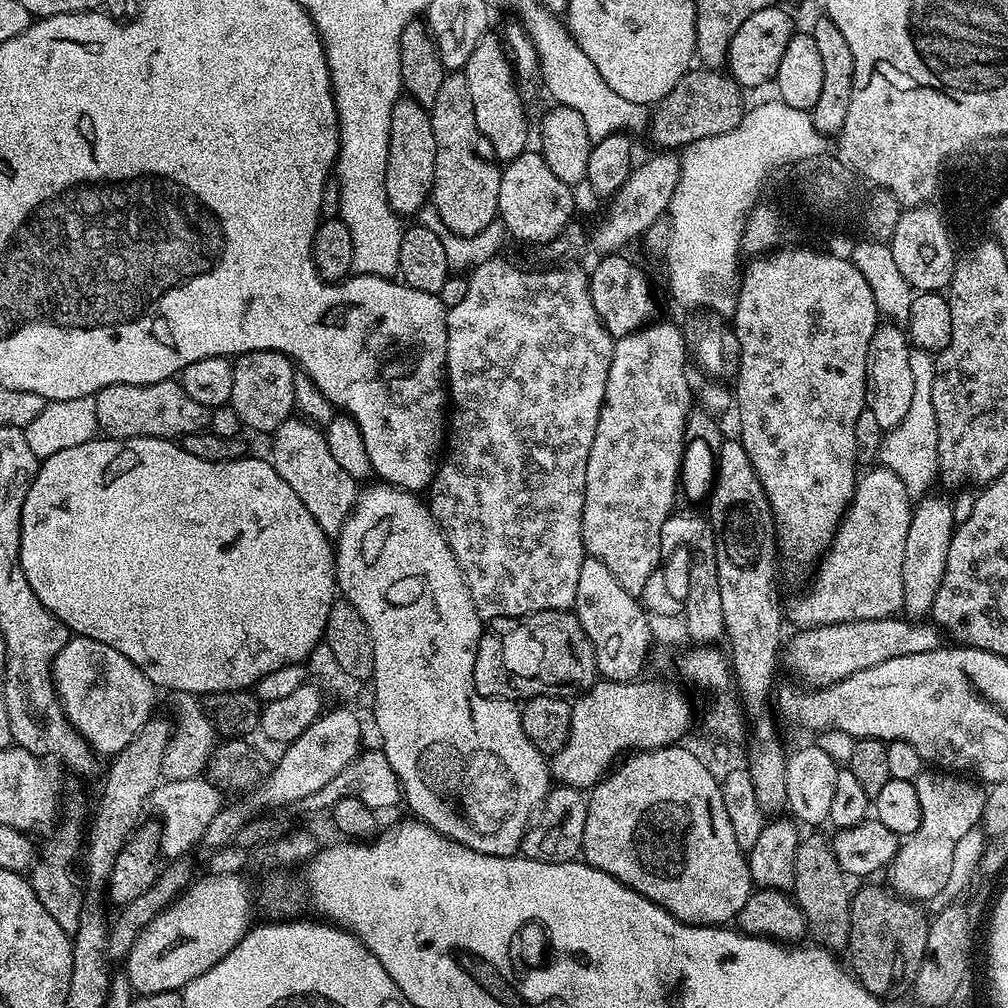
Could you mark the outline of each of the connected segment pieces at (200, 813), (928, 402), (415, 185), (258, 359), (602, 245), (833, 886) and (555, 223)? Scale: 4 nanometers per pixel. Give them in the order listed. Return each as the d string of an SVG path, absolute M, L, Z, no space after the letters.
M195 776L186 780L164 780L152 795L150 801L151 811L156 811L155 819L158 821L160 829L160 851L165 857L171 858L180 855L186 855L193 851L195 844L199 845L203 835L206 834L206 828L213 821L214 816L218 814L222 807L222 793L211 780Z
M913 347L910 354L910 375L914 378L914 395L910 401L910 410L906 410L906 418L898 422L898 426L887 429L880 447L879 463L889 468L906 486L906 490L916 498L929 491L928 488L938 476L936 459L938 458L938 422L934 418L934 374L936 362L931 352L923 352Z
M411 98L396 100L394 110L390 114L390 146L386 158L386 198L388 205L397 216L401 218L415 217L420 209L429 203L434 182L435 153L436 143L434 142L434 130L429 109Z
M258 350L235 357L232 369L234 390L230 403L245 429L271 434L290 419L296 407L294 378L298 374L293 361L280 352Z
M656 154L652 156L645 164L637 163L632 169L632 173L626 178L626 182L617 191L615 196L611 197L608 213L600 220L600 225L592 232L592 244L597 248L600 254L616 254L627 246L631 240L636 241L643 237L648 227L654 226L656 222L662 219L670 206L670 198L674 198L674 186L678 186L680 181L680 162L672 154Z
M805 835L798 846L798 854L794 858L794 886L791 895L802 910L808 923L807 935L813 936L820 946L832 944L847 945L850 934L850 918L852 902L850 899L849 877L845 876L838 858L834 858L832 841L826 835Z
M526 150L518 158L507 161L500 173L498 186L498 220L503 224L509 237L517 236L528 244L544 244L557 239L560 232L572 220L572 211L576 208L576 200L572 197L573 189L562 178L554 175L554 170L546 166L546 158L539 151Z

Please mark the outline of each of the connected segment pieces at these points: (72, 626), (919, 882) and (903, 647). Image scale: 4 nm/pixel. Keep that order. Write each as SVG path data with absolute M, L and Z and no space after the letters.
M139 436L129 440L95 438L81 445L71 446L70 449L59 450L58 453L50 454L49 457L41 459L40 469L36 472L35 478L32 479L32 485L26 494L20 515L20 565L26 574L26 580L30 582L30 590L34 590L38 602L42 602L42 606L46 606L46 610L50 610L50 614L57 616L68 627L69 633L94 638L98 642L106 642L106 646L114 646L114 650L118 650L118 654L126 654L126 658L130 658L130 662L134 662L134 666L138 666L138 670L142 670L142 674L146 674L146 678L150 678L150 682L156 685L157 689L169 688L172 694L182 692L193 694L243 692L251 689L273 670L279 670L280 667L291 664L304 664L307 661L307 656L316 647L321 647L326 630L326 618L330 614L330 606L338 599L336 553L333 541L324 533L322 526L318 526L318 522L314 522L314 514L310 514L310 510L306 510L306 506L302 506L302 498L298 498L298 494L294 494L294 490L290 490L286 478L282 478L282 474L278 474L278 470L274 470L271 459L259 460L256 456L245 454L238 460L206 462L206 458L194 458L194 454L187 452L177 441L159 440L149 436Z
M924 770L916 777L916 787L926 790L922 822L913 836L901 843L890 865L891 887L901 896L917 902L931 901L942 890L942 886L946 886L950 879L950 866L954 863L954 849L971 828L981 823L984 814L985 793L979 792L971 782L971 779L948 770Z
M899 615L873 620L855 620L841 624L823 624L817 628L801 628L793 631L792 641L783 649L783 659L788 659L792 672L805 685L833 684L858 670L870 670L870 666L882 666L890 658L902 658L906 654L926 654L938 646L938 629L932 622L917 622Z

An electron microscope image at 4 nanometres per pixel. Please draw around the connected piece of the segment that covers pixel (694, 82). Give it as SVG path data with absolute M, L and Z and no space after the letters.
M689 70L678 86L674 86L674 90L670 90L670 94L651 109L650 129L653 142L660 147L657 149L680 150L695 140L726 134L742 122L746 111L745 93L731 75L720 70L696 71Z

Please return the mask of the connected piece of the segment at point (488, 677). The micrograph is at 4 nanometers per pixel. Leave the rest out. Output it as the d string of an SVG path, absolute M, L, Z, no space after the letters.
M546 610L531 612L529 616L500 616L487 621L480 635L480 645L476 655L476 687L484 696L507 698L513 702L523 701L530 696L563 696L575 698L581 692L596 685L596 655L582 622L578 622L575 611Z

